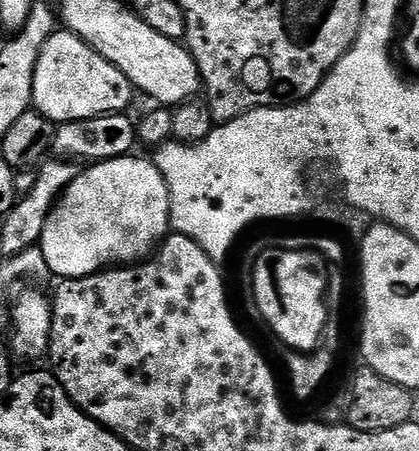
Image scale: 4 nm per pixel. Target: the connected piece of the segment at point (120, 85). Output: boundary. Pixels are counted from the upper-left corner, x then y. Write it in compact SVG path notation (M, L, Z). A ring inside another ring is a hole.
M58 31L49 36L39 55L39 63L35 67L32 103L32 108L42 113L48 121L54 123L86 121L92 117L104 117L106 113L125 113L133 97L135 98L135 90L127 75L123 75L119 67L103 59L103 55L96 53L83 39L68 31Z

